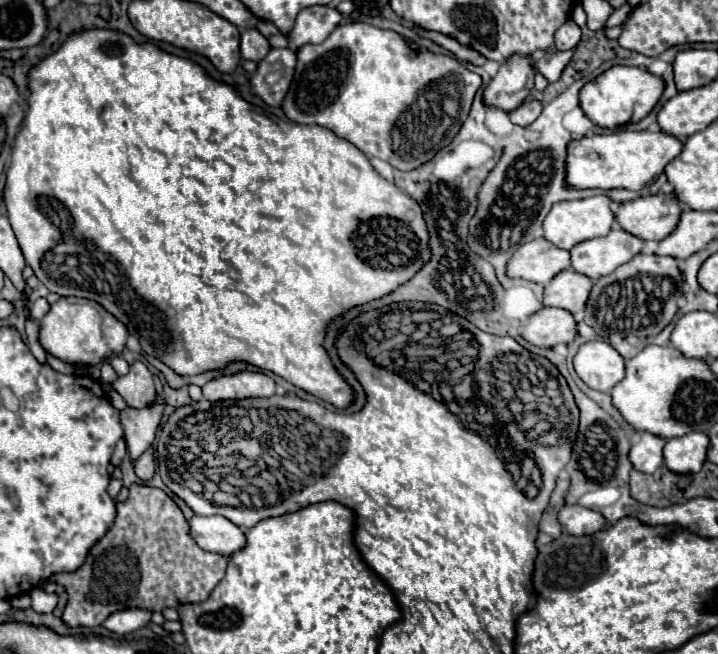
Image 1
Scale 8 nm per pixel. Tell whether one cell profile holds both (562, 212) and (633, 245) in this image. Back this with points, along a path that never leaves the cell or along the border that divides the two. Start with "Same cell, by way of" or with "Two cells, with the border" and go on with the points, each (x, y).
Two cells, with the border (569, 250), (577, 245), (577, 243), (581, 243), (581, 241), (605, 236), (615, 227)

